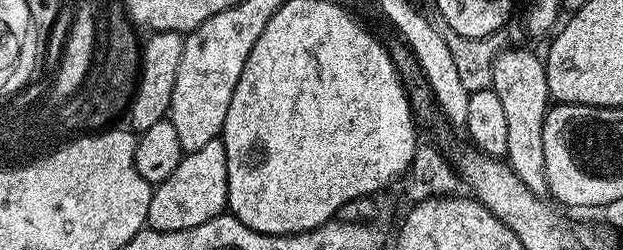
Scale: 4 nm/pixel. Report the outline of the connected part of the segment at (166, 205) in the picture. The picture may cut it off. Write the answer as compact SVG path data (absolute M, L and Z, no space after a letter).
M216 140L192 154L184 154L171 175L152 189L147 226L165 232L188 230L213 220L227 209L227 157L222 141Z

